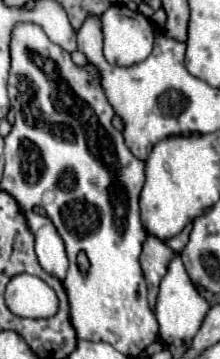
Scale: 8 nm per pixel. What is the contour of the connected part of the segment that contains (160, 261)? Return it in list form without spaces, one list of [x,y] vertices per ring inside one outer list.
[[[146,235],[146,241],[142,245],[142,255],[140,255],[140,265],[144,271],[146,283],[148,283],[150,307],[154,307],[158,285],[160,285],[162,277],[166,275],[168,265],[174,257],[176,257],[176,253],[166,243],[162,243],[160,239],[156,239],[152,235]]]

